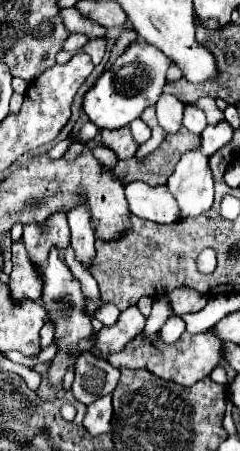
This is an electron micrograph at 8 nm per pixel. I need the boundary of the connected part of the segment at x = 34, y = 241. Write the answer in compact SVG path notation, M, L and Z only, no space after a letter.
M64 212L50 216L46 220L46 226L30 224L24 228L24 246L38 274L42 274L44 270L44 262L48 260L50 250L58 248L60 252L64 252L68 244L70 244L70 228Z

